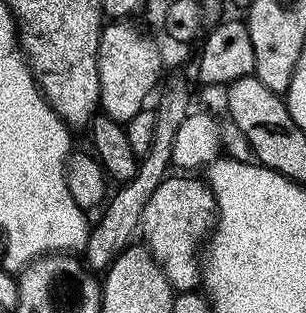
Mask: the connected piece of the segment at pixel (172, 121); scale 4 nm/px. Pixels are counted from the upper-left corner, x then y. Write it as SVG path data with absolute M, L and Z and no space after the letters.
M181 73L173 74L167 81L163 93L159 99L159 105L155 107L156 115L155 136L151 147L142 156L137 166L136 175L132 180L124 182L120 189L104 206L104 213L96 225L90 230L88 243L83 250L86 266L93 271L104 271L112 265L114 259L128 248L133 233L140 228L141 215L152 193L168 174L167 167L173 155L173 147L179 135L179 131L190 116L191 87L188 79Z

